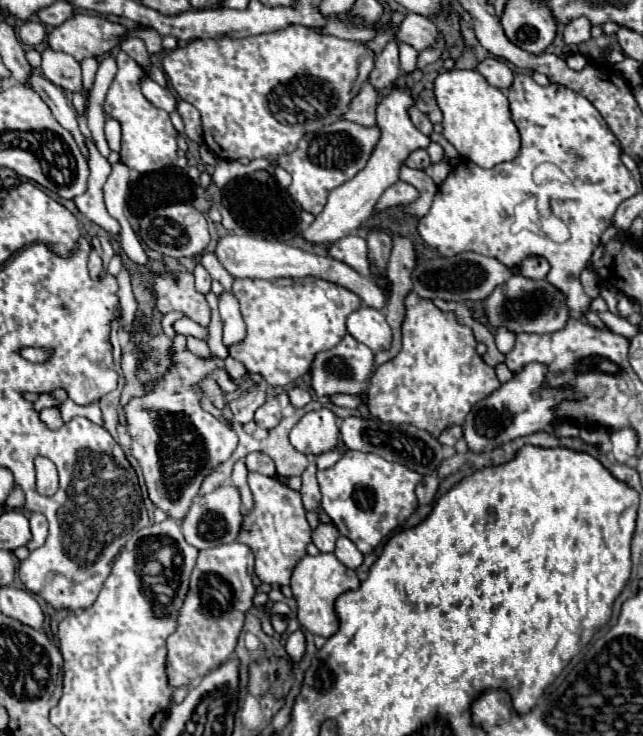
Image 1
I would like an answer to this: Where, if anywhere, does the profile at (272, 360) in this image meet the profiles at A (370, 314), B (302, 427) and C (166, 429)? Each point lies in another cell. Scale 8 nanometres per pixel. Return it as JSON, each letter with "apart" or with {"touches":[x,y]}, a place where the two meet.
{"A":{"touches":[348,317]},"B":"apart","C":{"touches":[240,362]}}

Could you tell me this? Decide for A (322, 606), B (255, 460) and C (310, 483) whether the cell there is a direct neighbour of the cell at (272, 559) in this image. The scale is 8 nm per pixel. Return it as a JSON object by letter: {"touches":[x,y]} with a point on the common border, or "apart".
{"A":{"touches":[294,566]},"B":{"touches":[262,473]},"C":{"touches":[302,501]}}

